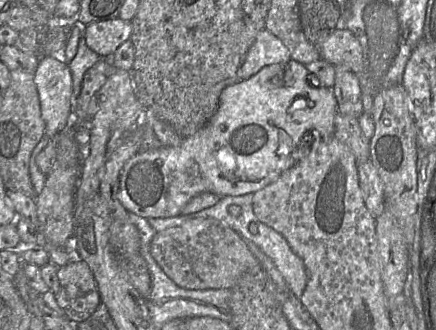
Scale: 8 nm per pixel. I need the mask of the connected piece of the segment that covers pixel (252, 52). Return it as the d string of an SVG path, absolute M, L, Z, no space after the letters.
M266 28L261 30L250 47L245 61L238 71L238 79L245 80L263 67L277 63L286 64L291 54L284 43Z

